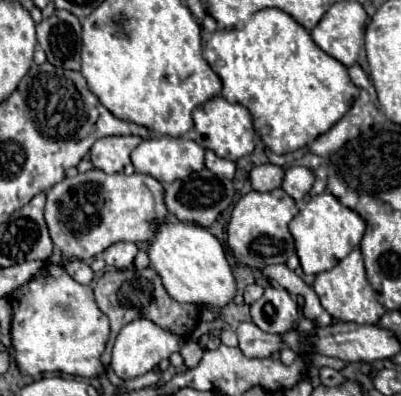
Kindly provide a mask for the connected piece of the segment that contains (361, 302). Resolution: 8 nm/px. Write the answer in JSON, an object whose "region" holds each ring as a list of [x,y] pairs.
{"region":[[[351,251],[343,261],[339,261],[331,271],[323,271],[315,275],[313,289],[323,305],[323,309],[337,321],[353,321],[353,323],[377,323],[385,309],[377,301],[377,293],[371,289],[371,283],[365,277],[361,251]]]}

